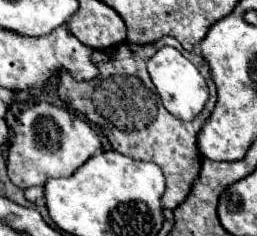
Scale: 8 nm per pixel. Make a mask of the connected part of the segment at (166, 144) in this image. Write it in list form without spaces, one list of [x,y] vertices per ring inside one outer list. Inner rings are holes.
[[[164,36],[158,42],[144,44],[144,46],[126,42],[122,46],[110,48],[106,52],[96,52],[94,60],[100,68],[100,76],[96,80],[80,84],[80,82],[72,80],[66,72],[62,72],[60,84],[58,84],[58,98],[62,102],[66,102],[74,112],[82,114],[86,120],[96,124],[104,132],[104,136],[110,140],[110,144],[116,152],[130,156],[130,158],[158,164],[166,176],[166,192],[162,196],[162,208],[174,210],[176,206],[180,206],[184,202],[184,198],[188,196],[188,192],[192,188],[192,182],[196,180],[196,176],[200,172],[202,156],[196,148],[196,136],[198,136],[202,124],[206,122],[206,118],[212,114],[212,110],[216,106],[216,98],[218,98],[216,86],[208,74],[206,60],[198,54],[184,50],[180,46],[180,42],[170,36]],[[164,46],[174,46],[178,52],[182,52],[182,56],[186,56],[208,82],[210,98],[208,98],[204,110],[190,122],[180,122],[178,118],[168,114],[168,110],[162,106],[160,96],[146,72],[146,62],[150,60],[150,56],[154,56]]]

